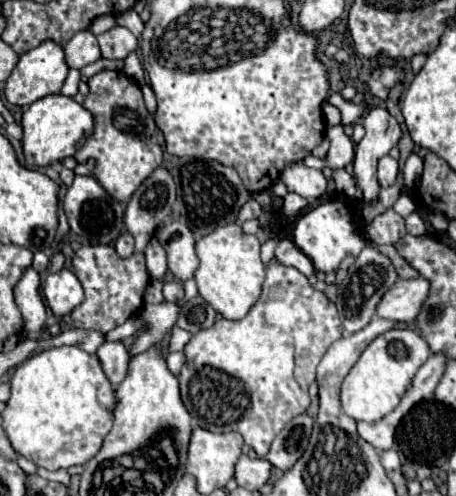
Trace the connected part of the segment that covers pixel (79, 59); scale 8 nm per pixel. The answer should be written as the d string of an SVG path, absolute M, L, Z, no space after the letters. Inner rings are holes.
M80 31L76 33L66 45L64 45L64 55L66 55L66 65L70 69L82 69L88 63L94 63L100 59L100 49L96 35L90 31Z

